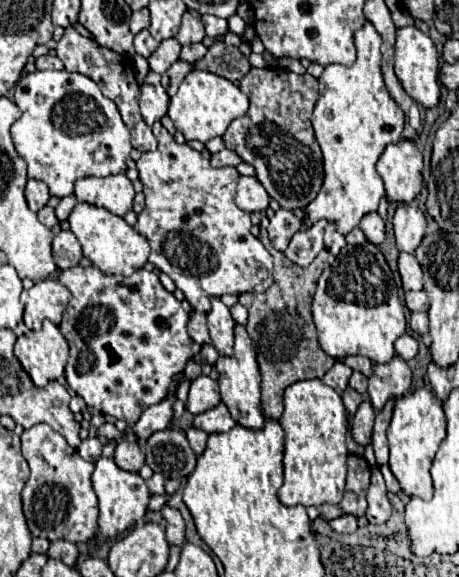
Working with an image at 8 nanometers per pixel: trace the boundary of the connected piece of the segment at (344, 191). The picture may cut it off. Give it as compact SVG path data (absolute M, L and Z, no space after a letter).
M366 21L354 33L354 43L356 43L356 51L358 51L354 65L344 67L344 65L332 63L332 65L324 67L324 73L318 79L320 97L318 97L314 113L312 113L312 127L314 127L318 143L320 143L320 149L324 153L324 185L322 185L322 191L318 193L318 197L306 207L306 211L308 211L306 225L308 227L324 217L328 221L336 221L336 227L342 235L352 231L366 213L372 213L378 209L378 201L384 197L384 181L376 171L376 161L388 143L396 143L400 139L402 127L404 127L404 113L396 105L396 101L390 97L390 93L384 85L384 79L382 79L382 71L380 71L382 37L378 35L378 31L374 29L374 25L370 21Z

